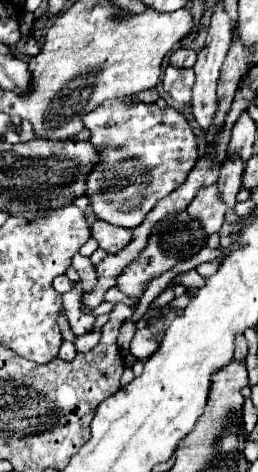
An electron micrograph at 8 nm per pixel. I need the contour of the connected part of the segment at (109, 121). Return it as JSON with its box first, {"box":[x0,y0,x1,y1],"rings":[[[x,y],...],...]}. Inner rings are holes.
{"box":[82,97,198,227],"rings":[[[122,97],[86,113],[82,121],[92,131],[90,143],[102,157],[98,167],[88,175],[88,195],[92,197],[100,193],[98,219],[104,219],[118,227],[136,227],[142,223],[146,213],[160,199],[164,199],[170,191],[186,181],[190,169],[198,159],[198,143],[192,127],[188,125],[186,117],[172,107],[160,109],[156,103],[130,103],[130,97]]]}

